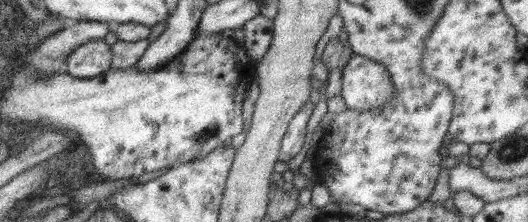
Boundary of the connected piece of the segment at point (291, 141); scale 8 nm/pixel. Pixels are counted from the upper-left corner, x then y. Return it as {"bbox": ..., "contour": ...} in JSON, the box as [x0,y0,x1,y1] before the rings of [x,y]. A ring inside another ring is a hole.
{"bbox":[278,101,314,163],"contour":[[[307,101],[296,114],[292,116],[287,124],[286,132],[281,138],[281,145],[279,148],[278,158],[280,162],[287,163],[290,158],[294,158],[302,146],[304,146],[304,133],[306,132],[306,122],[312,112],[314,104]]]}

